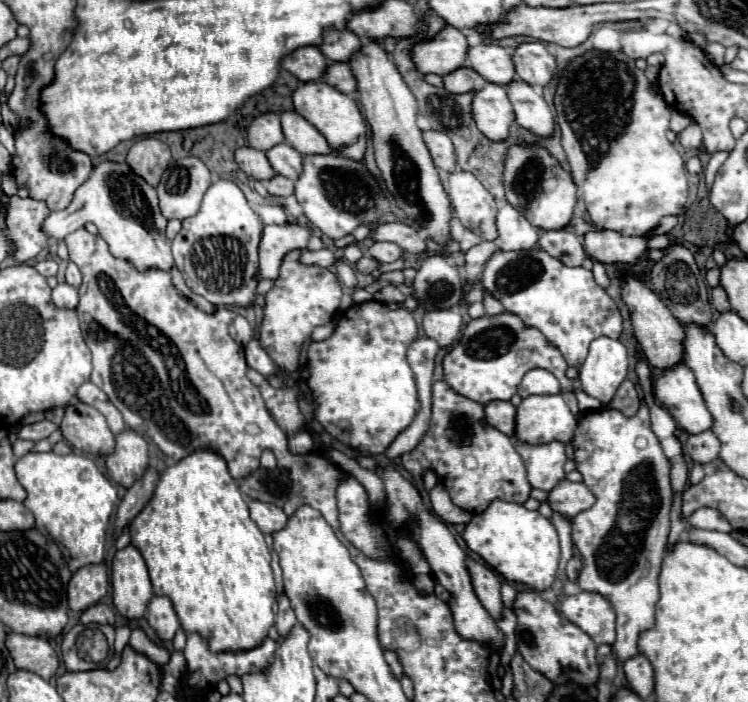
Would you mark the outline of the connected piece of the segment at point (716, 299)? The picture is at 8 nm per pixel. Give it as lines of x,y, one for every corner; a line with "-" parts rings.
722,286
712,288
712,306
714,306
718,312
730,310
730,302
728,302
728,296
726,296
726,292
724,292

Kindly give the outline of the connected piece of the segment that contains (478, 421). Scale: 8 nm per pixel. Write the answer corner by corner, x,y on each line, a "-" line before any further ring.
444,380
434,382
430,428
412,452
400,456
402,466
414,478
422,478
424,472
432,470
438,482
448,490
452,502
470,514
480,514
496,498
524,504
532,492
522,458
514,450
512,440
500,430
492,430
484,424
484,418
482,404
460,396

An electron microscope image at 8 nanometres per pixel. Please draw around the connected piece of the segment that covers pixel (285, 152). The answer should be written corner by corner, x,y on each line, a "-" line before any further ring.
280,142
278,146
266,150
266,158
276,174
282,174
290,180
298,180
298,176
302,172
302,158
304,156
300,152
296,152
290,144

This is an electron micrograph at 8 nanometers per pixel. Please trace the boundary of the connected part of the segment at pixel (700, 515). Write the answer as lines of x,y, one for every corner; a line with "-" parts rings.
700,508
694,514
688,516
688,524
694,528
704,528
704,530
718,530
718,532
732,532
732,526
728,520
714,508

